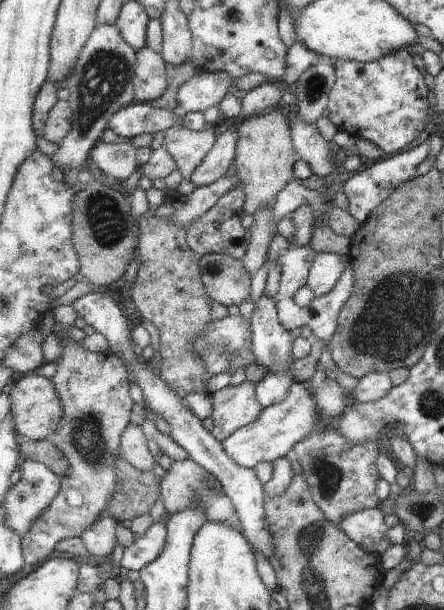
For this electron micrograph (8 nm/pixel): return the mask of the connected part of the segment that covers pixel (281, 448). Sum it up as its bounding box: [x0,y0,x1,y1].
[221,382,323,469]

